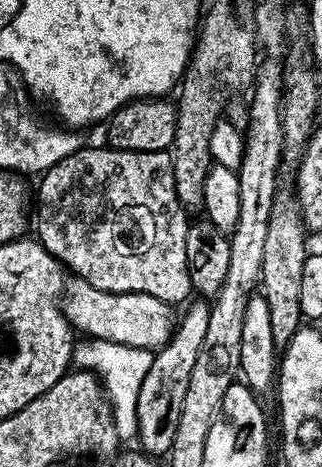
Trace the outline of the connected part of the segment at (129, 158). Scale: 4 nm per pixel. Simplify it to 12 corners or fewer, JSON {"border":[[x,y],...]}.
{"border":[[81,147],[34,236],[78,280],[193,293],[172,154]]}

